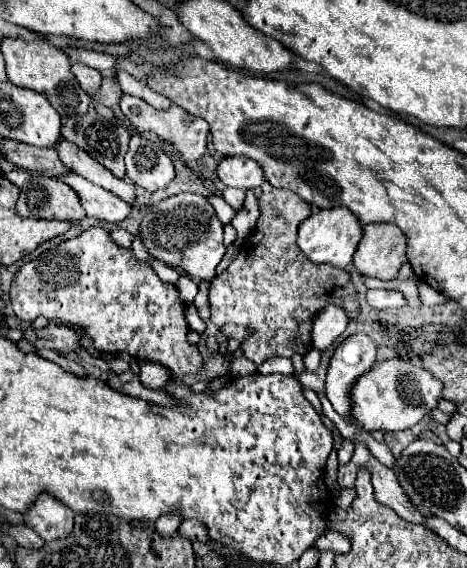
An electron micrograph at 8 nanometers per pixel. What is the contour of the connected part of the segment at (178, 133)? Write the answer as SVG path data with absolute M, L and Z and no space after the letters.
M123 95L121 97L121 109L129 117L129 121L135 125L135 129L139 133L147 133L147 131L157 133L163 141L171 143L185 161L197 161L201 157L201 153L205 153L205 149L207 149L209 123L205 119L197 117L197 115L191 115L191 113L187 115L187 111L177 107L177 105L171 105L167 111L157 111L157 109L153 109L149 103L145 103L139 97Z

